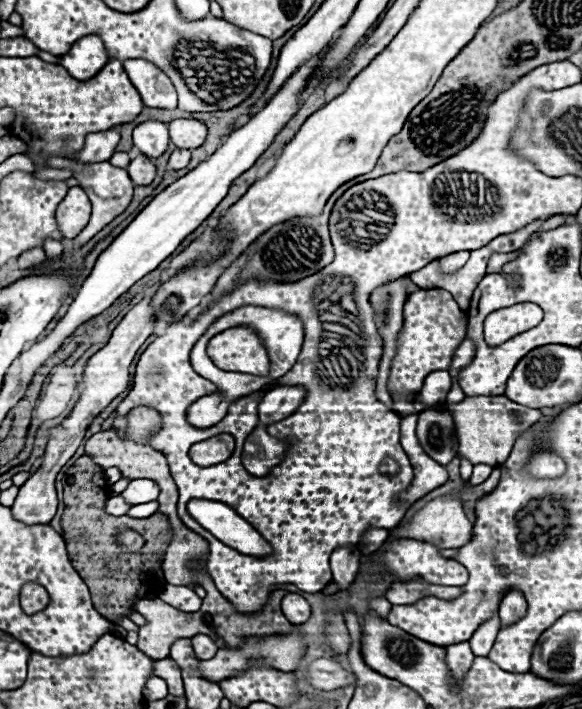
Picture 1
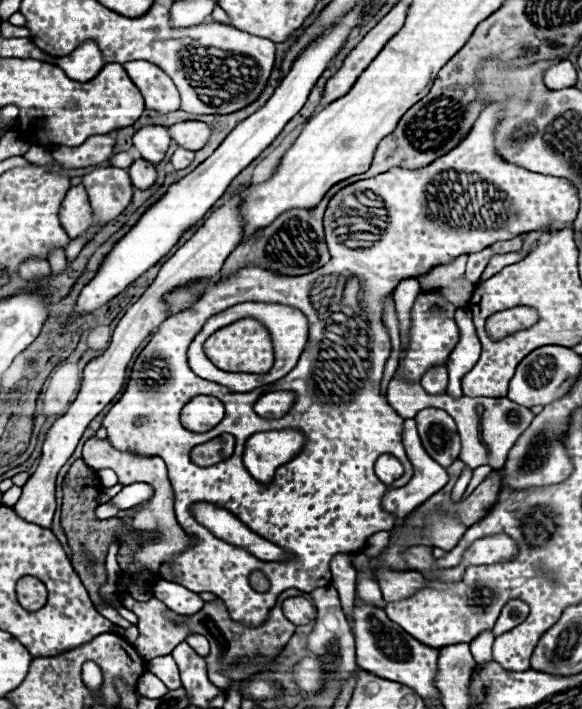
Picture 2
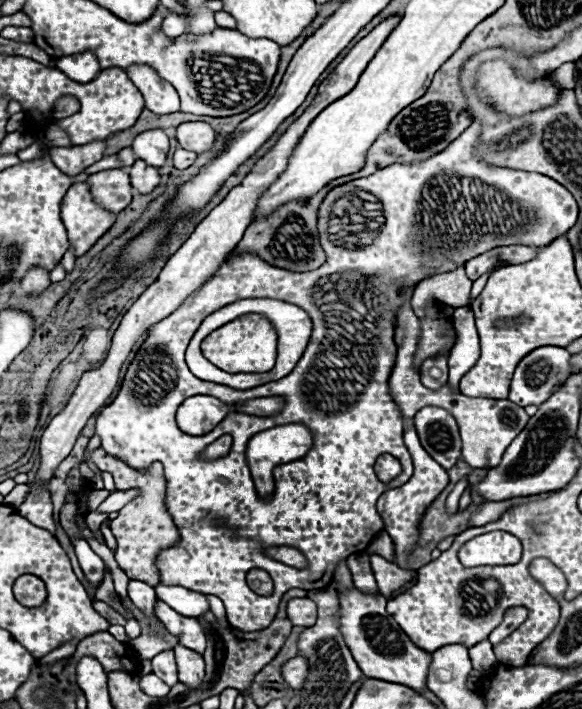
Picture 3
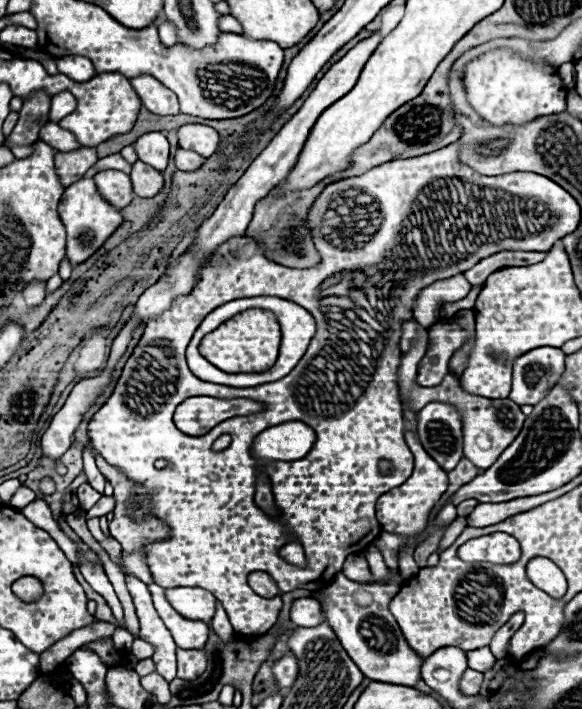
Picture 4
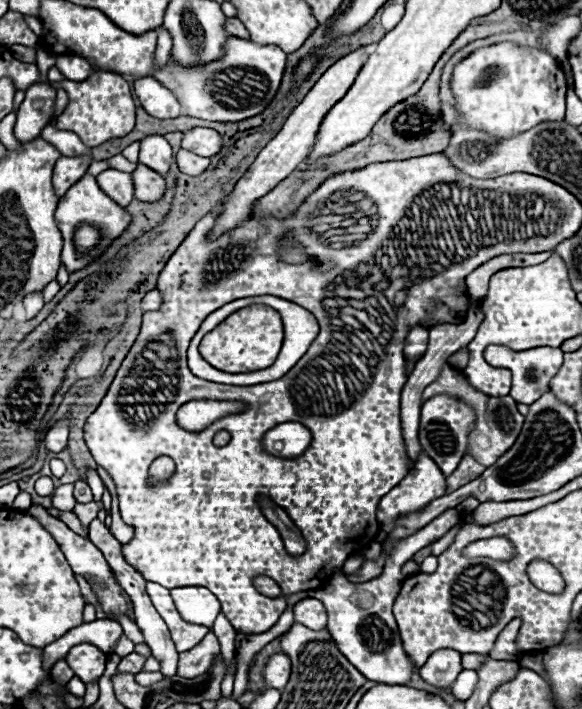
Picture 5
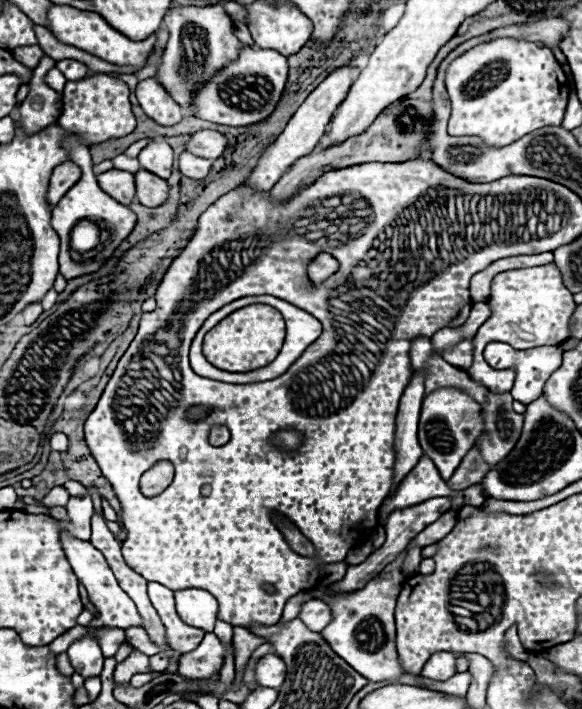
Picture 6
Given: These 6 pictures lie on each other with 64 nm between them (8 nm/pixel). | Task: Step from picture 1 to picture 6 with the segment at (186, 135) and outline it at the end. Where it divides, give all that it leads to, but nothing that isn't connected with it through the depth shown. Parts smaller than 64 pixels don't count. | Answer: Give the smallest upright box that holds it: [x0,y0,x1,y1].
[186,130,228,158]

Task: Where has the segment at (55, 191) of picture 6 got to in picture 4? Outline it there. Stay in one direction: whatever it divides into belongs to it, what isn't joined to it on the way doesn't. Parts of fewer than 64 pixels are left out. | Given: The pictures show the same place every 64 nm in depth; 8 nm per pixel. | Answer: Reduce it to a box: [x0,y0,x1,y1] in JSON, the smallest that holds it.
[54,146,98,186]

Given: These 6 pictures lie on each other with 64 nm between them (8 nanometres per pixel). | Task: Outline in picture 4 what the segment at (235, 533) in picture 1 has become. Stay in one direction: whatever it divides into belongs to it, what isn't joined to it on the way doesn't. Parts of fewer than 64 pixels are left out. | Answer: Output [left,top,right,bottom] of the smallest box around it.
[280,540,306,568]

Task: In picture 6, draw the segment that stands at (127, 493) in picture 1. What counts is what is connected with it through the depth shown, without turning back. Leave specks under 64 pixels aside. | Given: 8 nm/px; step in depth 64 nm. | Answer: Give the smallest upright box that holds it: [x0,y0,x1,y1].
[66,494,94,540]

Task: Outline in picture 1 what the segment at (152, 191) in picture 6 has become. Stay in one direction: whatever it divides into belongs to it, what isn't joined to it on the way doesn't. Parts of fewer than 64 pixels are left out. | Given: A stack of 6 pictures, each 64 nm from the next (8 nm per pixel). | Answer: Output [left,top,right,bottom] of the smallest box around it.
[128,154,156,186]

